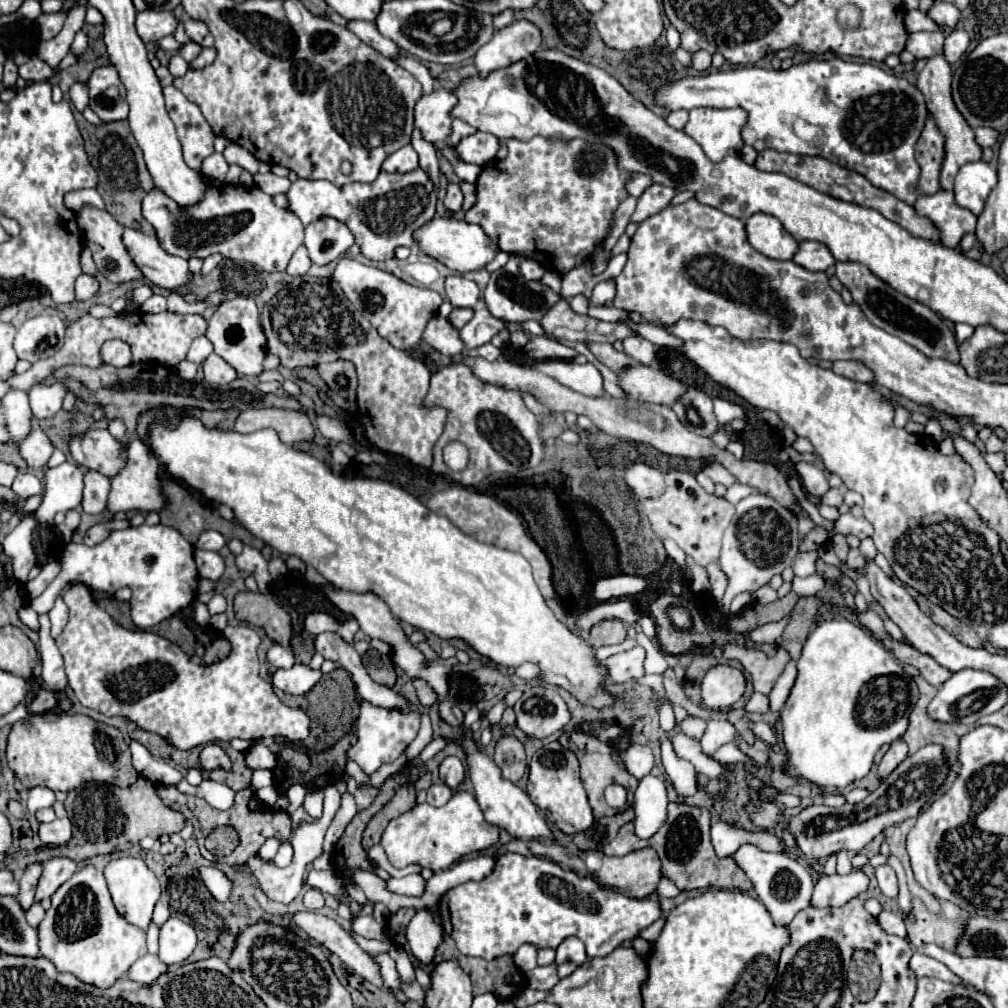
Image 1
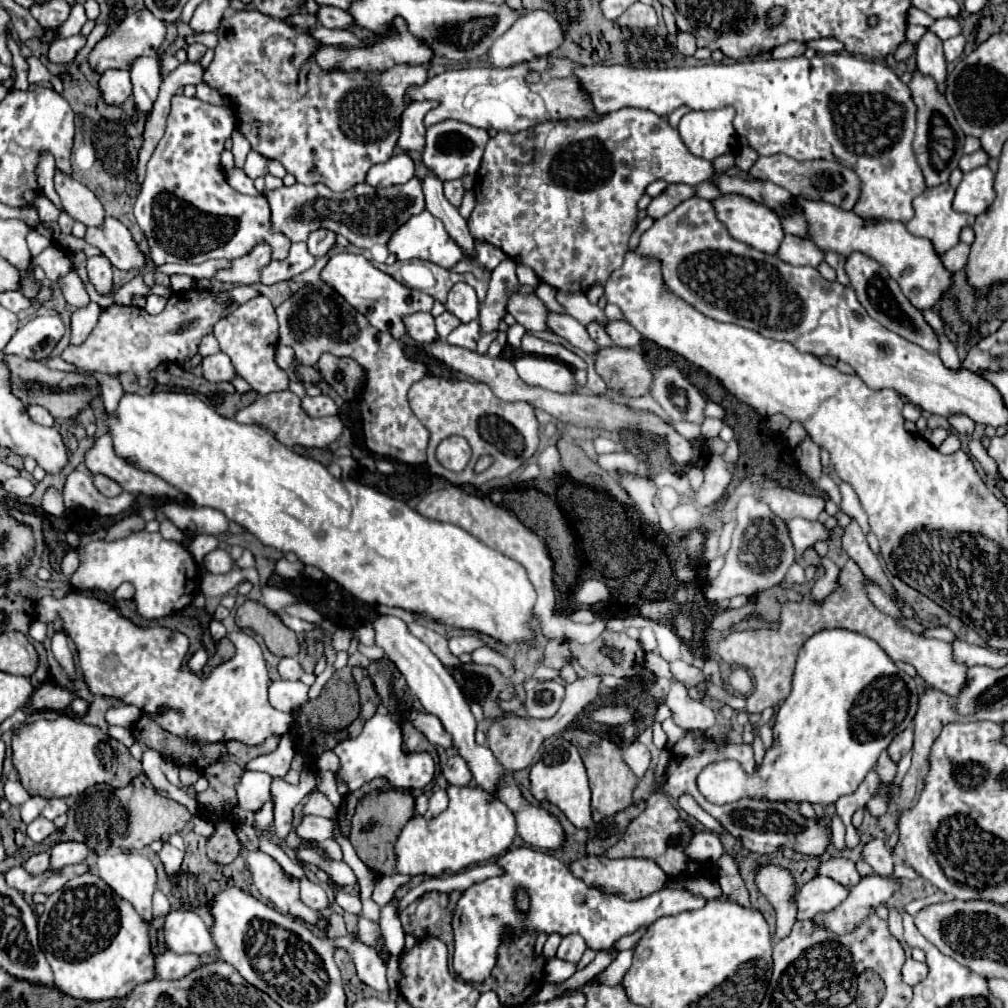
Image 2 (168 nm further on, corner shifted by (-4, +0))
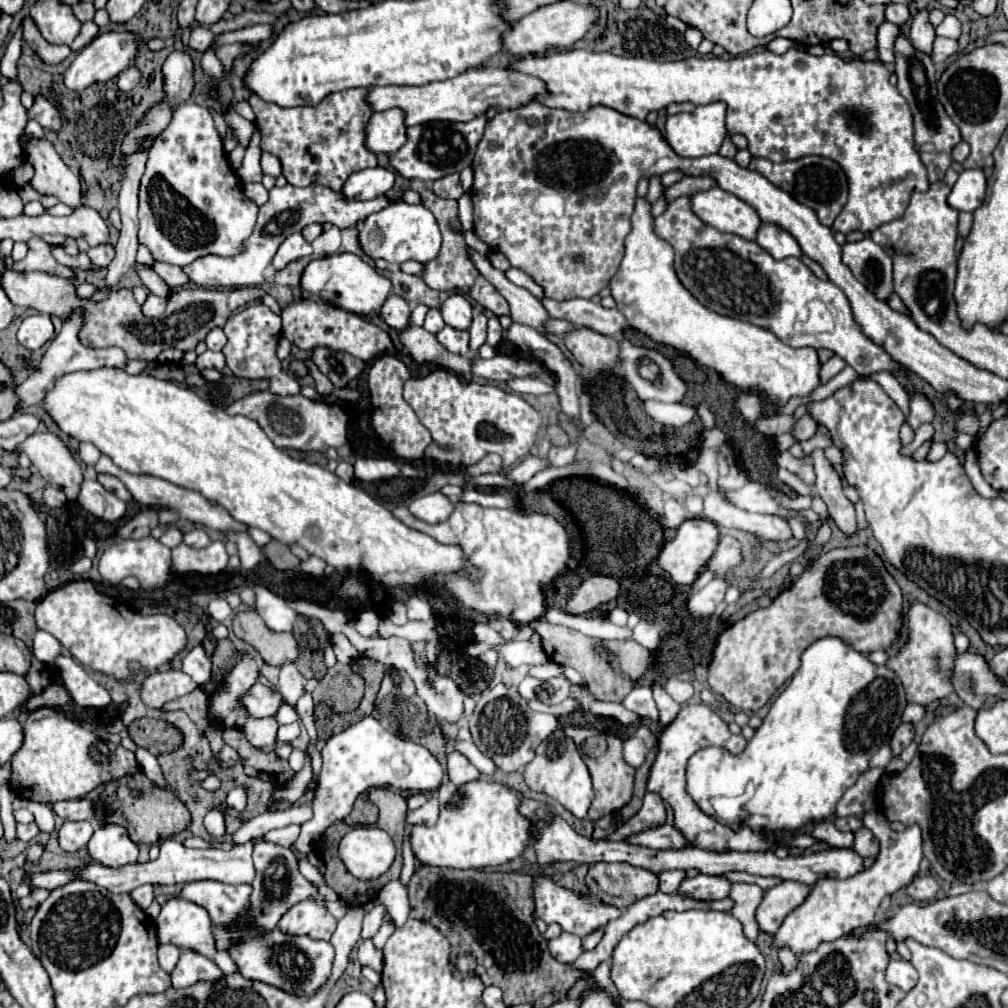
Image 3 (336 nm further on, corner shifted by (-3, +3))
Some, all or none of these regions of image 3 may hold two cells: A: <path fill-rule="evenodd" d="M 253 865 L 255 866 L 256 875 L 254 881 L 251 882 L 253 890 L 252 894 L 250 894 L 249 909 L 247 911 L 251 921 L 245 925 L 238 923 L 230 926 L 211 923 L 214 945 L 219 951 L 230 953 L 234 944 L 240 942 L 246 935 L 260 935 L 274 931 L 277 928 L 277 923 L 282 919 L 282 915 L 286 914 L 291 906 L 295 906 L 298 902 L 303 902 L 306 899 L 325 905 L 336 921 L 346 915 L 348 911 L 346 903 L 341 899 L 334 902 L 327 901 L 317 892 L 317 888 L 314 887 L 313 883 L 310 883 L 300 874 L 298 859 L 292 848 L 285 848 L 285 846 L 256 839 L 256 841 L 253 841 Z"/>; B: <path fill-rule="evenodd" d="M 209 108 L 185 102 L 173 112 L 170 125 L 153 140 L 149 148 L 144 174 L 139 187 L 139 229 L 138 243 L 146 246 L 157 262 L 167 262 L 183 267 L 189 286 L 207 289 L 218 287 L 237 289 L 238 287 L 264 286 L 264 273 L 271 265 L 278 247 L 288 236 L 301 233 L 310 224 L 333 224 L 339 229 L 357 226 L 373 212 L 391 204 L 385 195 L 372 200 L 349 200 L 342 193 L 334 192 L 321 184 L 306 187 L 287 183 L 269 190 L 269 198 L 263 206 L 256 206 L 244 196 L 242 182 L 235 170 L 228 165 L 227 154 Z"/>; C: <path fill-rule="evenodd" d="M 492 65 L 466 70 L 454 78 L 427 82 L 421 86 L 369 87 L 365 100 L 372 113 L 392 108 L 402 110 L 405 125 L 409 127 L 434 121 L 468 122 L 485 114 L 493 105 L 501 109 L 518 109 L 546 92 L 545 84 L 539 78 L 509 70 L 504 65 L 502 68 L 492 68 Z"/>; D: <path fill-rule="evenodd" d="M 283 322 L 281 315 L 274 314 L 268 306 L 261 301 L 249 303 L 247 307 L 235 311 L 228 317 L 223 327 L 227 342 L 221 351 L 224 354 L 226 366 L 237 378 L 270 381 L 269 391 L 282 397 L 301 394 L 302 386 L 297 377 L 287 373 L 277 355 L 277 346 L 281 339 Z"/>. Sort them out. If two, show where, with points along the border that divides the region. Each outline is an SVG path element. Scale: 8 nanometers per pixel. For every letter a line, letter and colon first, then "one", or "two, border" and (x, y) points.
A: one
B: two, border (259, 208), (253, 228), (244, 240), (240, 251), (229, 256), (207, 253), (183, 267)
C: one
D: one

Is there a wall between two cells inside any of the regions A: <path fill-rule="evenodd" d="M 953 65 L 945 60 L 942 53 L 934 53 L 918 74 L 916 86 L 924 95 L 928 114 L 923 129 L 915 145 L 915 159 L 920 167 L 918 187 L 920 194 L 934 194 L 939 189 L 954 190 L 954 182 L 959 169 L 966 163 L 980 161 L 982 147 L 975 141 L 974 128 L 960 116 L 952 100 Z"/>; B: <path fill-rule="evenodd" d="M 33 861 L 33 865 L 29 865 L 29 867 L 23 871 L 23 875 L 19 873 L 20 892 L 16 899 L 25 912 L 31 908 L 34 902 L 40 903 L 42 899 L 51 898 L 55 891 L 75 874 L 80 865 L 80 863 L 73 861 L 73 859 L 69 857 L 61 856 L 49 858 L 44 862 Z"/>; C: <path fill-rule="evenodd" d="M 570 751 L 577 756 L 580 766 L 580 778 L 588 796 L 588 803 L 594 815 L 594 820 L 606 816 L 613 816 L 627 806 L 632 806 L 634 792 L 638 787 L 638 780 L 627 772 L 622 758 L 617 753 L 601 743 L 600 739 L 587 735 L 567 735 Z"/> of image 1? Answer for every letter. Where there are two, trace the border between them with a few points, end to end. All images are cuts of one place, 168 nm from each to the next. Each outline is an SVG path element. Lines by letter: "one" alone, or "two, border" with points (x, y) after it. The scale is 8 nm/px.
A: two, border (928, 113), (932, 116), (945, 138), (945, 153), (939, 174), (939, 184), (942, 188)
B: two, border (42, 862), (41, 874), (33, 897), (34, 901)
C: two, border (627, 805), (626, 791), (618, 783), (610, 784), (603, 791), (604, 799), (618, 811)

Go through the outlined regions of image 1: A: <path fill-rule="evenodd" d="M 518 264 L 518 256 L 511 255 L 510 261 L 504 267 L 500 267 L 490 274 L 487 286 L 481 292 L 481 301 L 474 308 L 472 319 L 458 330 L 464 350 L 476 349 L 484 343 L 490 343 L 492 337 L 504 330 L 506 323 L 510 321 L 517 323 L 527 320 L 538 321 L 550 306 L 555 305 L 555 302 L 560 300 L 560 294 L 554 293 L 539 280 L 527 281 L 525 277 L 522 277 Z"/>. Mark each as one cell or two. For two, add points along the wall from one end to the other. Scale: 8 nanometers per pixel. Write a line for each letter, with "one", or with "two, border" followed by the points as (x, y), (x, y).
A: two, border (481, 301), (496, 319), (500, 319), (505, 323)

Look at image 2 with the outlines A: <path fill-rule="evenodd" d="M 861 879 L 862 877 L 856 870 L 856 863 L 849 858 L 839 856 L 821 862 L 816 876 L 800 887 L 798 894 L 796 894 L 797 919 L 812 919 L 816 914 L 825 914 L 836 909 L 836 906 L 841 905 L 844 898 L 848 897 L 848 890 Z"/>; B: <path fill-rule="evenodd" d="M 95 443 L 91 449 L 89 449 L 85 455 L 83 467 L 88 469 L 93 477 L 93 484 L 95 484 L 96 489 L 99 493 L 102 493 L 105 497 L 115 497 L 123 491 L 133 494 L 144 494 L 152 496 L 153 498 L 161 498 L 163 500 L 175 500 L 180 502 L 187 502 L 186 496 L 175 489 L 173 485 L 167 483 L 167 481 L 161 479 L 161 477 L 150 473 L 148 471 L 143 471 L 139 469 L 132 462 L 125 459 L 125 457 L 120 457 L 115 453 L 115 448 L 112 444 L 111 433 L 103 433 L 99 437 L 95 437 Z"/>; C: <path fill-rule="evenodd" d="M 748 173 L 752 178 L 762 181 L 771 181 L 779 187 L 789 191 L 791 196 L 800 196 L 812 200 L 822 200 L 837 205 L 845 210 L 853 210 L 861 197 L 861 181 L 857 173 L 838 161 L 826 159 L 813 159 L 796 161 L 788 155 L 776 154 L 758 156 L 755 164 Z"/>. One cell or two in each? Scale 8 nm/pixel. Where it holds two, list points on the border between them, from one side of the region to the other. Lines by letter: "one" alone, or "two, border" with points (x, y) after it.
A: two, border (817, 873), (829, 876), (849, 888)
B: two, border (94, 475), (100, 473), (109, 476), (124, 490)
C: one

